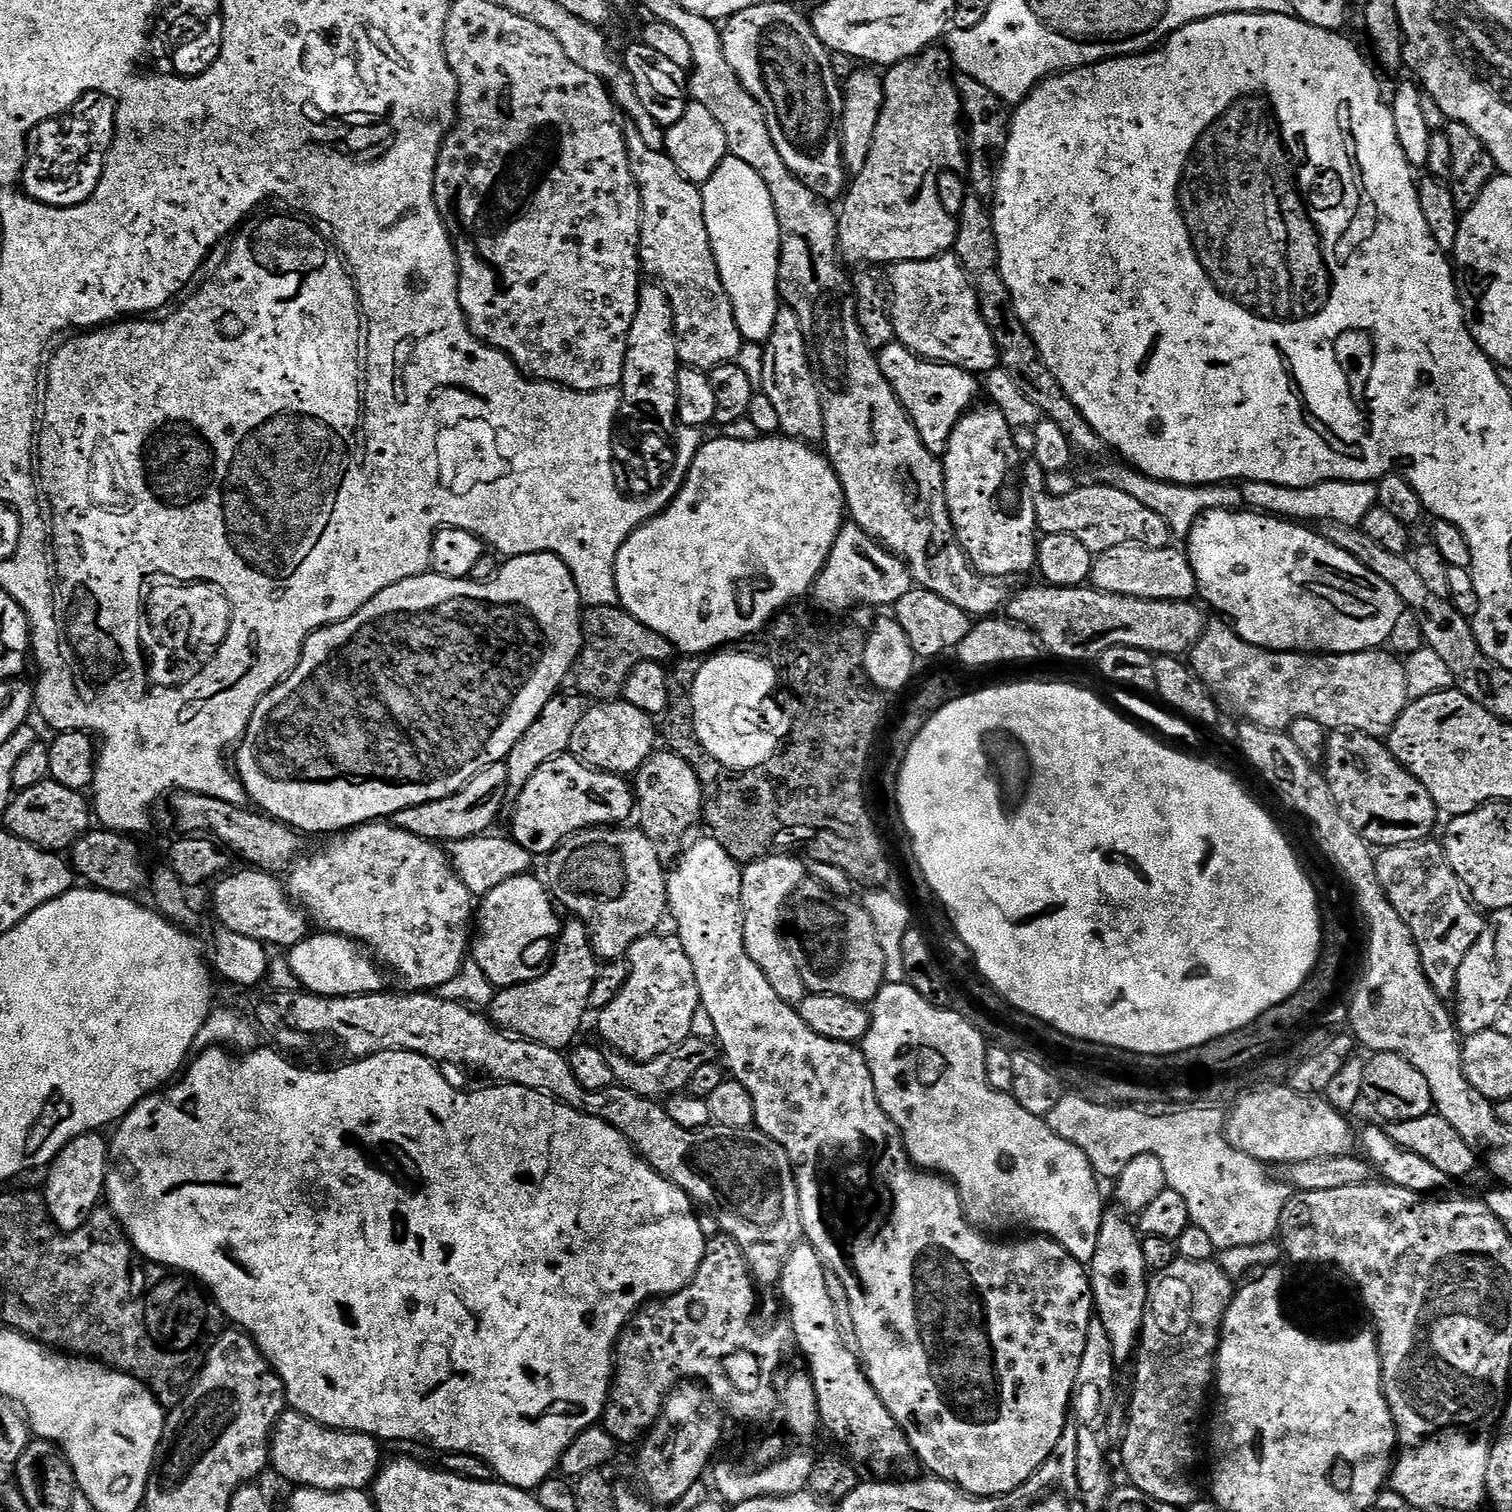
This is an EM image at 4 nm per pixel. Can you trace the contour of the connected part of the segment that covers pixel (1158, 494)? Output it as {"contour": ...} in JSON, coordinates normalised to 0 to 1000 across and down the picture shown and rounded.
{"contour":[[[743,306],[738,308],[733,307],[726,315],[727,319],[733,320],[735,323],[742,324],[742,327],[747,327],[747,329],[753,329],[755,335],[761,335],[766,343],[772,346],[772,350],[778,356],[784,356],[793,344],[798,339],[808,336],[814,339],[821,338],[825,334],[826,337],[833,337],[839,341],[851,343],[855,345],[878,345],[879,347],[901,347],[903,340],[911,335],[911,324],[908,318],[896,319],[895,317],[878,317],[866,323],[854,323],[853,321],[843,321],[840,319],[825,318],[822,322],[815,319],[808,320],[774,320],[772,317],[764,317],[755,313],[752,310]]]}

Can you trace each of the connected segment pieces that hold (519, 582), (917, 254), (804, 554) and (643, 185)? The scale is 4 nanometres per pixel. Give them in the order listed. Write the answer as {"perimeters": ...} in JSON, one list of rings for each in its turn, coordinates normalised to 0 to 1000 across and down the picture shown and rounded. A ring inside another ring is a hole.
{"perimeters":[[[[363,365],[334,370],[331,374],[331,378],[322,385],[312,382],[301,384],[288,380],[269,382],[253,390],[253,393],[242,398],[237,406],[223,413],[216,413],[201,425],[198,440],[171,464],[164,478],[164,483],[155,495],[155,510],[161,518],[163,528],[167,529],[166,531],[171,536],[185,542],[186,545],[195,548],[199,552],[224,552],[238,545],[245,545],[252,541],[260,540],[271,533],[295,528],[304,521],[307,521],[311,515],[319,509],[335,503],[339,499],[339,493],[358,472],[361,464],[364,464],[364,462],[371,457],[370,452],[376,449],[386,427],[385,397],[381,386],[377,377]]],[[[624,31],[612,32],[597,41],[589,43],[584,48],[583,52],[585,54],[585,69],[583,70],[583,75],[581,78],[581,86],[578,86],[578,97],[575,97],[575,104],[573,104],[573,110],[570,110],[570,112],[563,117],[557,130],[557,134],[555,136],[556,138],[554,138],[554,161],[558,174],[561,176],[564,176],[563,175],[566,175],[565,176],[589,176],[605,172],[618,172],[620,169],[629,167],[632,163],[634,146],[630,141],[630,143],[627,141],[627,138],[624,136],[624,131],[622,130],[622,113],[624,111],[640,112],[642,106],[639,103],[639,90],[636,87],[636,72],[631,52],[630,38]]],[[[518,287],[506,288],[502,291],[468,291],[460,299],[458,308],[454,310],[452,321],[450,326],[442,333],[442,335],[436,341],[421,349],[419,353],[409,364],[407,370],[407,390],[410,394],[409,401],[413,402],[422,411],[427,413],[431,418],[438,419],[444,425],[448,432],[456,431],[460,434],[462,431],[471,433],[479,427],[487,427],[489,423],[494,424],[497,421],[497,416],[503,414],[503,411],[507,409],[513,403],[516,403],[516,399],[527,392],[531,392],[534,388],[540,386],[540,382],[545,374],[548,372],[548,367],[554,356],[556,349],[560,346],[560,334],[558,325],[556,317],[553,315],[550,306],[548,306],[544,298],[540,299],[536,293],[528,290]]],[[[417,81],[413,81],[413,91],[414,102],[417,104],[417,112],[423,126],[423,176],[428,182],[429,180],[431,182],[429,183],[432,186],[438,188],[443,197],[450,241],[470,245],[489,239],[489,232],[493,229],[493,226],[488,218],[483,194],[480,194],[480,189],[478,189],[475,173],[472,171],[470,155],[467,152],[465,126],[450,115],[441,101],[427,97],[425,89],[422,89],[422,83]]]]}

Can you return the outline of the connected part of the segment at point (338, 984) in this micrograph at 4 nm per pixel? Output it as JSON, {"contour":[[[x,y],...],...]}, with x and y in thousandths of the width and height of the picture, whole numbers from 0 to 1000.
{"contour":[[[212,616],[204,618],[202,622],[190,628],[189,634],[192,642],[194,642],[196,651],[200,655],[207,656],[208,659],[239,659],[253,656],[255,653],[255,641],[247,632],[235,622],[223,619],[222,616]]]}

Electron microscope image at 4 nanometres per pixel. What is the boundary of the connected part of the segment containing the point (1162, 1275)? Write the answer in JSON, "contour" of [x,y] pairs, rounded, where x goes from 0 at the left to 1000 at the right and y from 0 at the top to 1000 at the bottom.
{"contour":[[[778,832],[776,837],[772,840],[764,842],[761,845],[759,851],[759,868],[757,870],[757,883],[755,884],[753,890],[753,899],[751,902],[751,919],[749,921],[749,929],[746,931],[746,945],[743,947],[743,956],[741,958],[741,963],[743,965],[743,971],[746,973],[748,983],[755,985],[755,988],[761,988],[766,993],[771,993],[778,996],[786,996],[792,991],[791,981],[788,978],[791,976],[791,949],[794,947],[794,938],[796,937],[796,931],[799,929],[799,923],[802,923],[803,913],[804,912],[804,897],[807,892],[808,879],[810,878],[810,872],[812,865],[815,863],[816,858],[816,847],[810,841],[806,835],[802,833],[790,835]]]}

